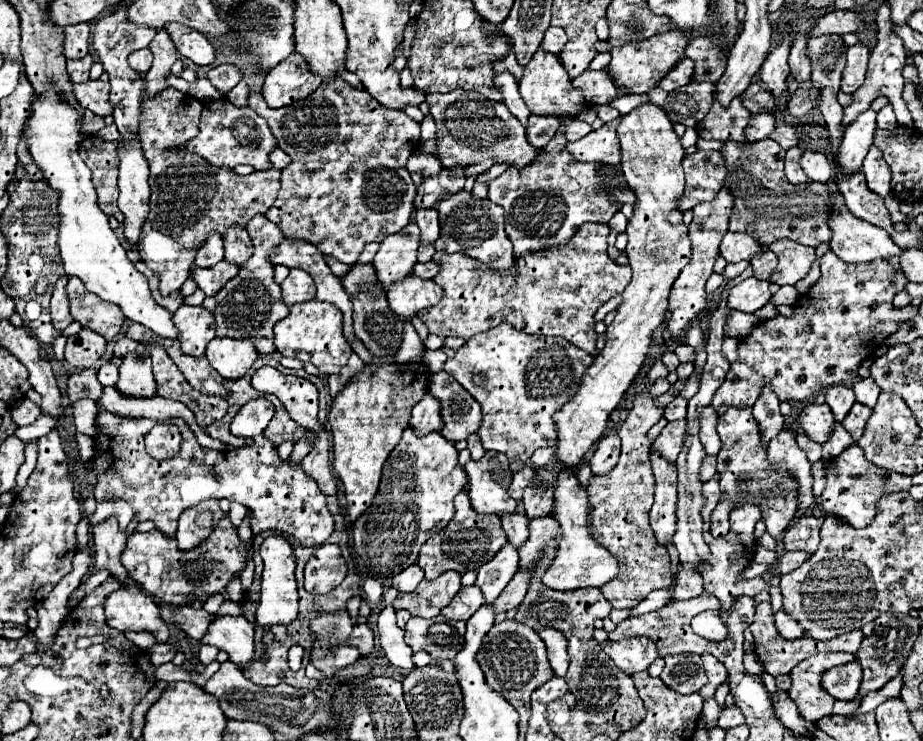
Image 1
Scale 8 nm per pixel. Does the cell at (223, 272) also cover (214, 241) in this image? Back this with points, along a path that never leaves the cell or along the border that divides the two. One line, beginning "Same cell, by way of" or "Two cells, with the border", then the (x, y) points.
Two cells, with the border (194, 266), (198, 266), (201, 268), (212, 268), (213, 266), (216, 266), (219, 262), (221, 262), (221, 260), (224, 259)

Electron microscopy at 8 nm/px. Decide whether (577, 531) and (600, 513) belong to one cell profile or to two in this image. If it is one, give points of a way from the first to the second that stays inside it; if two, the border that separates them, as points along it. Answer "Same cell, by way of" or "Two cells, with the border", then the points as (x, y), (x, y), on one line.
Two cells, with the border (586, 489), (590, 506), (588, 515), (589, 532), (601, 546), (606, 548), (606, 551), (612, 552), (617, 557), (620, 568)

